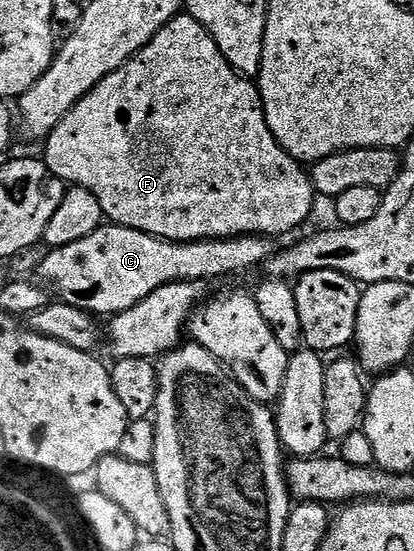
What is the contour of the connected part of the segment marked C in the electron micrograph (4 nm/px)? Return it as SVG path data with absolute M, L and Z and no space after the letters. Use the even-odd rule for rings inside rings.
M103 223L92 235L76 243L68 243L59 249L50 249L42 261L42 277L58 288L57 296L88 313L113 315L127 313L136 303L140 303L152 291L177 281L213 282L213 277L230 277L233 273L246 273L249 269L265 266L274 256L276 245L268 237L229 237L227 241L166 241L163 237L153 237L123 225Z

